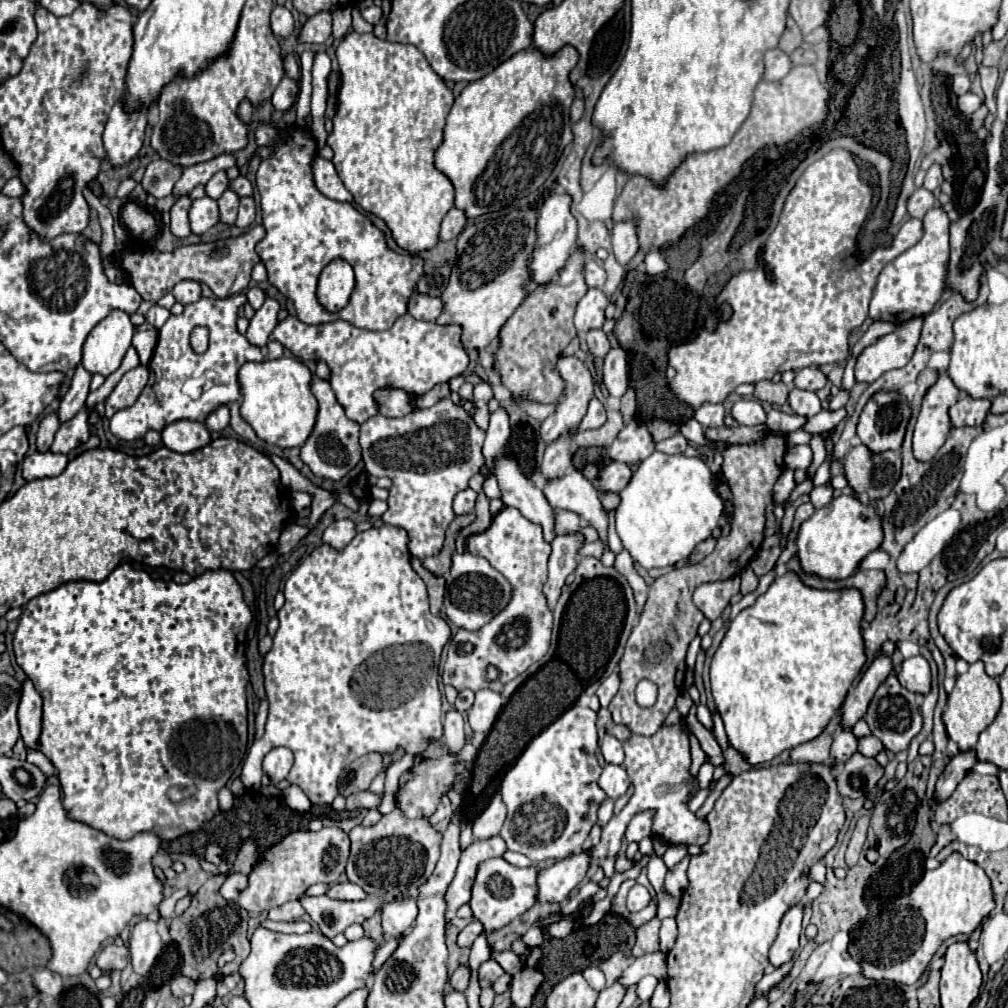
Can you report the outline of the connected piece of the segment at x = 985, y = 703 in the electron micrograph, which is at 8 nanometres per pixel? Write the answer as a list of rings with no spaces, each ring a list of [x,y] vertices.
[[[981,660],[973,662],[965,674],[957,676],[955,688],[947,698],[943,722],[945,722],[945,730],[949,738],[959,746],[959,750],[965,752],[965,750],[975,748],[979,734],[995,720],[999,706],[1001,706],[999,682],[985,672]]]

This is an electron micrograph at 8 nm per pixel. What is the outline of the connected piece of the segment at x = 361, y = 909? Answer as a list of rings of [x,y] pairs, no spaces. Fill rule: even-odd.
[[[307,894],[299,896],[299,902],[327,938],[345,932],[345,928],[351,924],[363,924],[381,906],[377,900],[371,898],[361,902],[343,902],[333,900],[329,896],[307,896]]]

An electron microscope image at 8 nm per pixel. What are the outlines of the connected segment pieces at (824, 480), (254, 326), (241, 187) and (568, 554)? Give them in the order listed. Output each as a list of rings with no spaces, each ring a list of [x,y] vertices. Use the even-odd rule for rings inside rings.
[[[823,432],[821,436],[823,436],[823,440],[825,440],[827,456],[815,474],[813,480],[814,487],[827,484],[830,481],[830,467],[832,463],[833,440],[831,440],[831,438],[827,436],[827,432]]]
[[[267,298],[265,304],[249,320],[249,328],[245,336],[253,346],[265,348],[269,344],[269,336],[277,324],[277,312],[279,312],[279,304],[273,298]]]
[[[239,176],[237,180],[231,180],[231,182],[229,182],[229,188],[231,188],[239,198],[243,198],[243,196],[253,196],[253,186],[251,186],[251,182],[249,182],[245,176]]]
[[[575,532],[575,534],[557,534],[551,540],[553,552],[549,558],[549,580],[543,588],[547,600],[549,600],[549,608],[555,608],[559,596],[561,596],[561,586],[565,584],[565,578],[575,572],[577,568],[577,554],[579,548],[585,544],[583,534]]]

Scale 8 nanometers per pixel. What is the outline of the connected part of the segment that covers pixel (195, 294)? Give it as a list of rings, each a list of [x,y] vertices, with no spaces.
[[[183,280],[173,288],[173,296],[177,298],[177,302],[181,302],[183,306],[193,304],[201,298],[201,286],[195,280]]]

